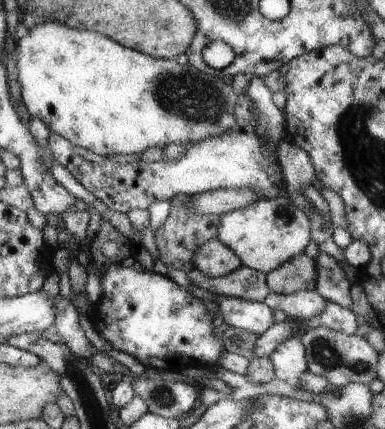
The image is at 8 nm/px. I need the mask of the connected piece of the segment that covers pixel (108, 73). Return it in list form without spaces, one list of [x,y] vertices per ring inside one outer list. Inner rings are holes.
[[[46,22],[33,26],[31,30],[21,31],[21,40],[19,40],[19,56],[17,56],[17,74],[19,81],[19,90],[27,108],[27,112],[33,118],[39,118],[49,131],[53,134],[58,134],[69,140],[75,146],[83,147],[98,154],[99,156],[115,156],[115,154],[143,154],[147,148],[159,146],[164,148],[171,142],[175,144],[182,143],[186,147],[211,138],[212,136],[219,136],[226,133],[234,124],[236,116],[234,114],[235,105],[239,94],[233,88],[233,84],[226,84],[223,79],[209,76],[205,72],[195,70],[189,64],[181,65],[177,63],[176,59],[156,59],[155,57],[125,48],[122,44],[117,44],[114,40],[103,36],[98,32],[80,31],[74,28],[69,28],[61,22]]]

